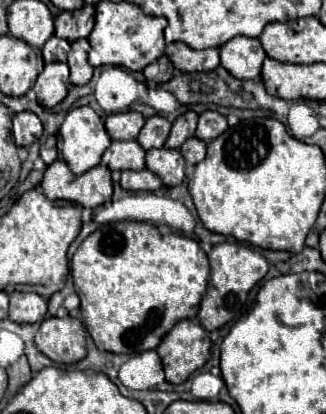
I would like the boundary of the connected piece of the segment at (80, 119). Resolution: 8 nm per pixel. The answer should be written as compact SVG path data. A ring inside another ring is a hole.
M89 106L71 110L56 136L60 158L75 174L95 168L111 144L103 120Z

